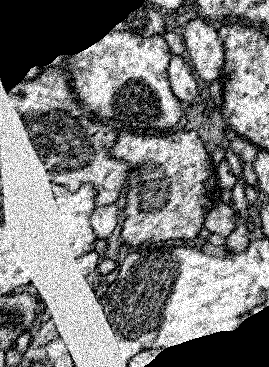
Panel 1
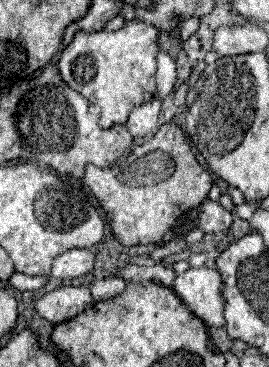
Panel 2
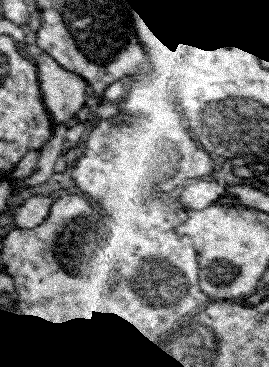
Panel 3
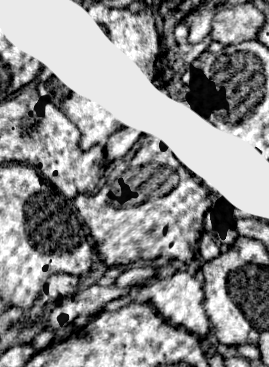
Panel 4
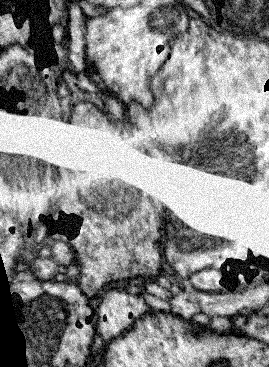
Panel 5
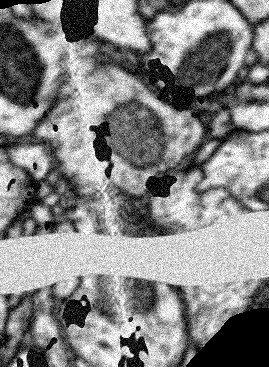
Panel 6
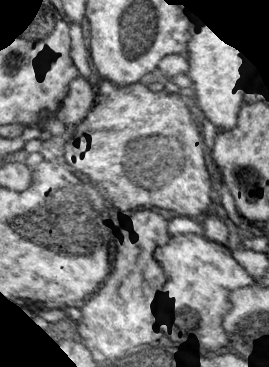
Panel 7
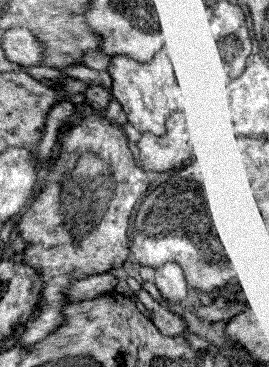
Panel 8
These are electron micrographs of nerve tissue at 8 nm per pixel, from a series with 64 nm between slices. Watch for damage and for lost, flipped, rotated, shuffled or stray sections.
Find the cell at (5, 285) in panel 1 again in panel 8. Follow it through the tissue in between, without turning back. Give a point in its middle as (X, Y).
(145, 94)

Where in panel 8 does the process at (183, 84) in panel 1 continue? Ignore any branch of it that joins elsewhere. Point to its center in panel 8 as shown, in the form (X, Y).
(170, 281)

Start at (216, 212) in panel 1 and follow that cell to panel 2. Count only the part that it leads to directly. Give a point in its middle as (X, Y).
(212, 220)

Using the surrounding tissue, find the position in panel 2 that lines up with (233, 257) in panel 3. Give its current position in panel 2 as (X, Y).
(101, 61)

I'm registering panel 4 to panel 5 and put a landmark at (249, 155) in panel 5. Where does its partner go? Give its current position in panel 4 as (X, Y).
(28, 217)

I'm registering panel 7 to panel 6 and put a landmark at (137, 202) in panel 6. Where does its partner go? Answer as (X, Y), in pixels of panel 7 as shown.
(112, 212)

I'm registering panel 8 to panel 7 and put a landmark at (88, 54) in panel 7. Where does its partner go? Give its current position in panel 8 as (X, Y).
(27, 323)

